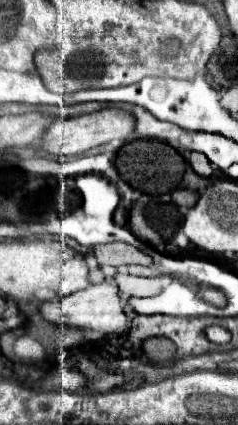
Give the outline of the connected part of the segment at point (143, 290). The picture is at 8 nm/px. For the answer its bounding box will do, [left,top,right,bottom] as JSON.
[115,272,173,298]

